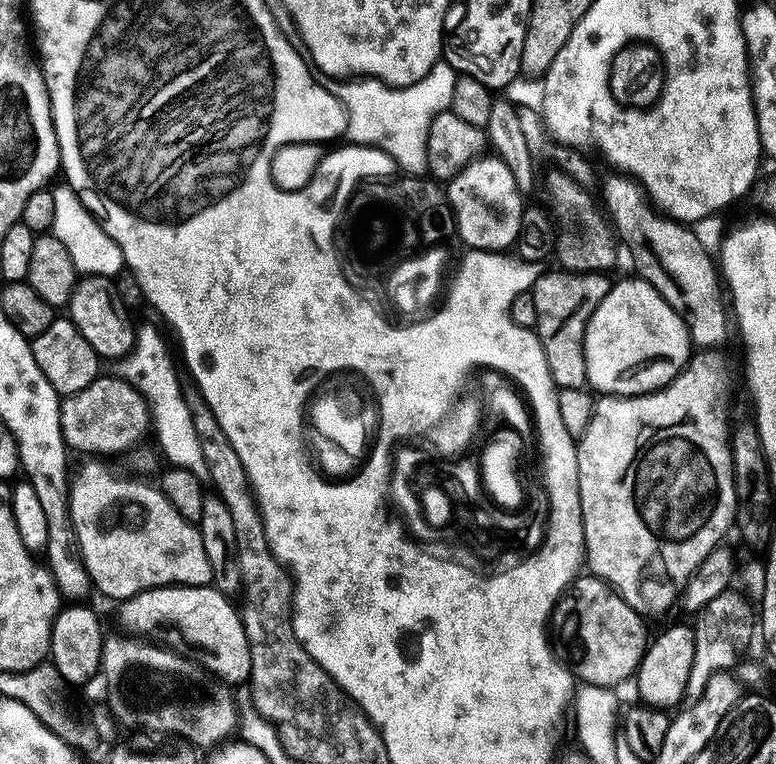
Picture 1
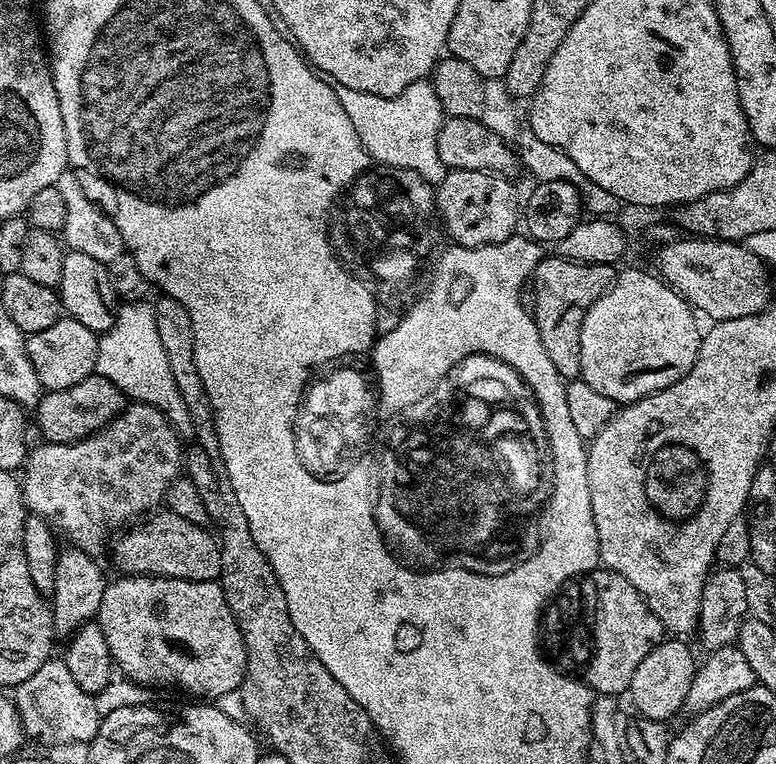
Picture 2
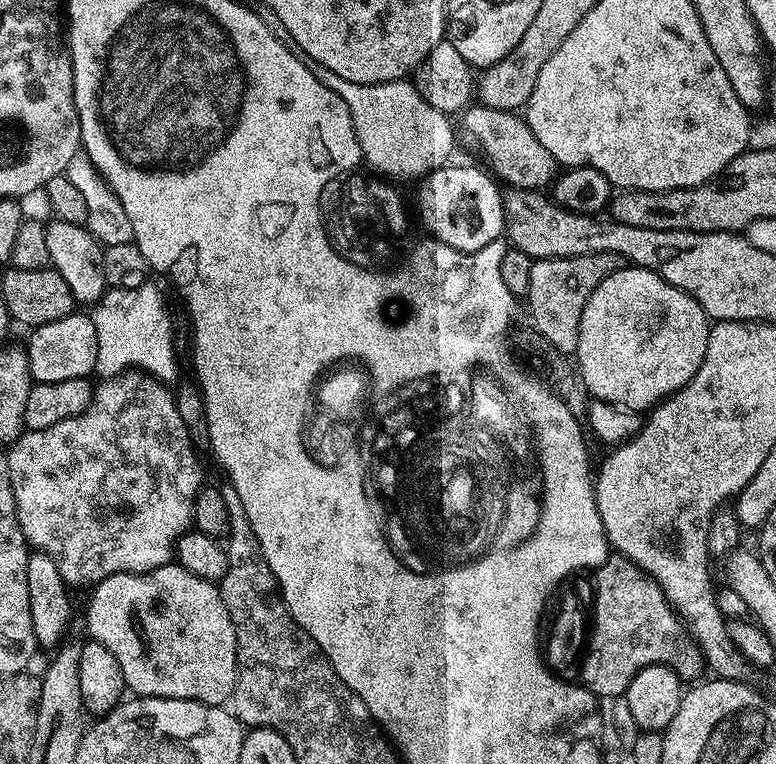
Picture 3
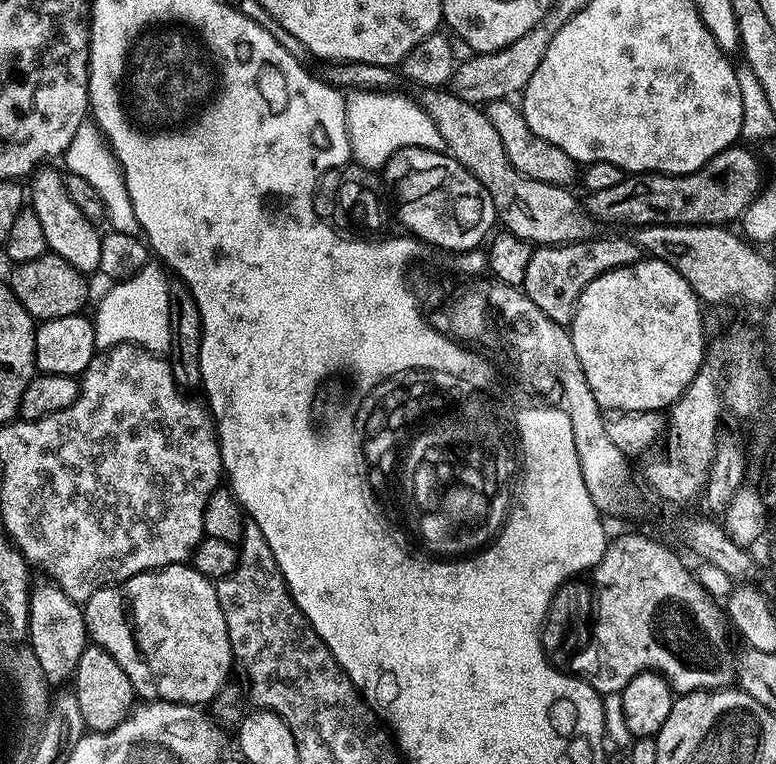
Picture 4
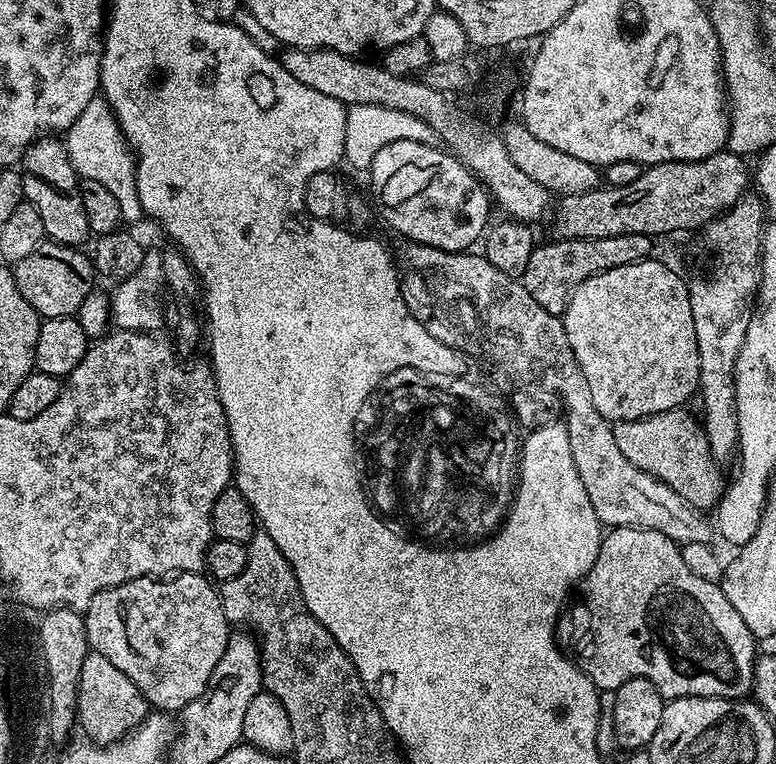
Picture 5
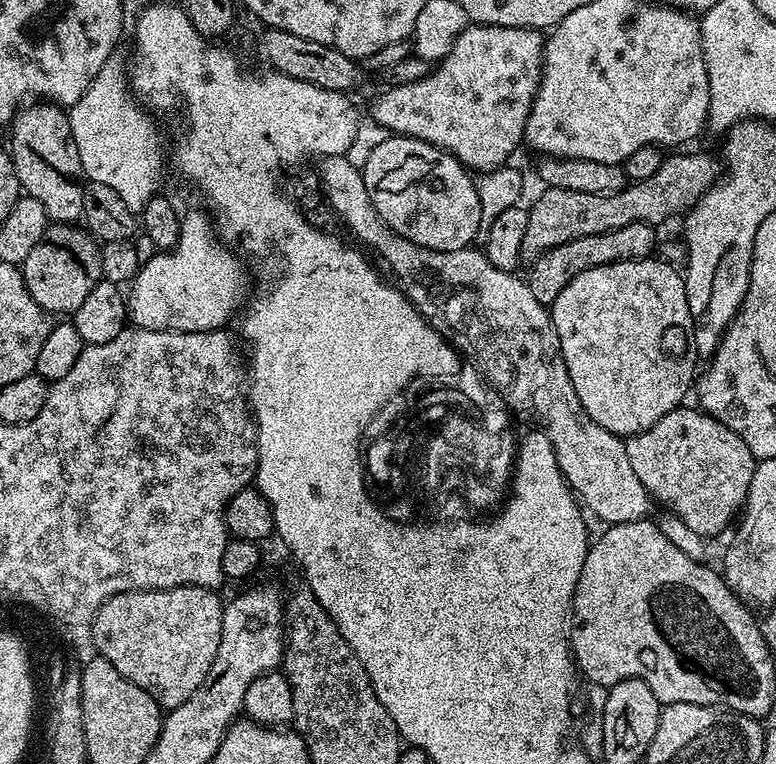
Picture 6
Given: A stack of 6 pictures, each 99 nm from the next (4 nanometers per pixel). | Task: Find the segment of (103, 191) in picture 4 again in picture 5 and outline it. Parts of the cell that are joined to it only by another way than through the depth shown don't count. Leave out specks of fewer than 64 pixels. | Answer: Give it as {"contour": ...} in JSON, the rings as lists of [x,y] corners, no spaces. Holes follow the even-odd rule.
{"contour":[[[103,98],[92,100],[86,106],[86,110],[78,114],[78,118],[66,133],[66,147],[68,160],[72,163],[72,169],[76,171],[77,177],[106,186],[114,202],[118,202],[118,210],[122,210],[122,221],[125,225],[136,224],[142,220],[144,211],[136,193],[134,153],[128,147],[128,142],[120,131],[120,124],[116,121],[116,116],[109,108],[107,100]]]}

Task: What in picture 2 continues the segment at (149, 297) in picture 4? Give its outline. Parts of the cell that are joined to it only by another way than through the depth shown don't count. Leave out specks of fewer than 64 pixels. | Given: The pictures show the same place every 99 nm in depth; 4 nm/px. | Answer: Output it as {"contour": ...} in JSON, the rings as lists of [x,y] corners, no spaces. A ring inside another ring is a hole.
{"contour":[[[138,300],[117,307],[114,326],[100,336],[95,375],[114,382],[129,401],[149,404],[163,412],[177,433],[191,433],[190,414],[186,414],[186,402],[182,402],[182,394],[178,394],[178,386],[170,374],[151,303]]]}

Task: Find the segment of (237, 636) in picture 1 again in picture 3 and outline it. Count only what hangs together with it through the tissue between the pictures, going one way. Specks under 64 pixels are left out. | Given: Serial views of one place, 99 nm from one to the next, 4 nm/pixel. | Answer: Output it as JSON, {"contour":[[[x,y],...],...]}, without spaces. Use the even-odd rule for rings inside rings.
{"contour":[[[179,562],[163,564],[161,568],[155,568],[149,572],[116,572],[101,580],[91,589],[92,601],[88,604],[88,616],[86,615],[86,632],[91,639],[97,640],[114,658],[118,658],[118,666],[122,666],[122,678],[129,693],[141,696],[161,696],[167,700],[201,700],[203,704],[227,705],[232,699],[234,682],[236,681],[236,635],[234,634],[234,622],[230,622],[230,614],[220,597],[220,589],[213,581],[203,580],[190,570],[186,570]]]}

